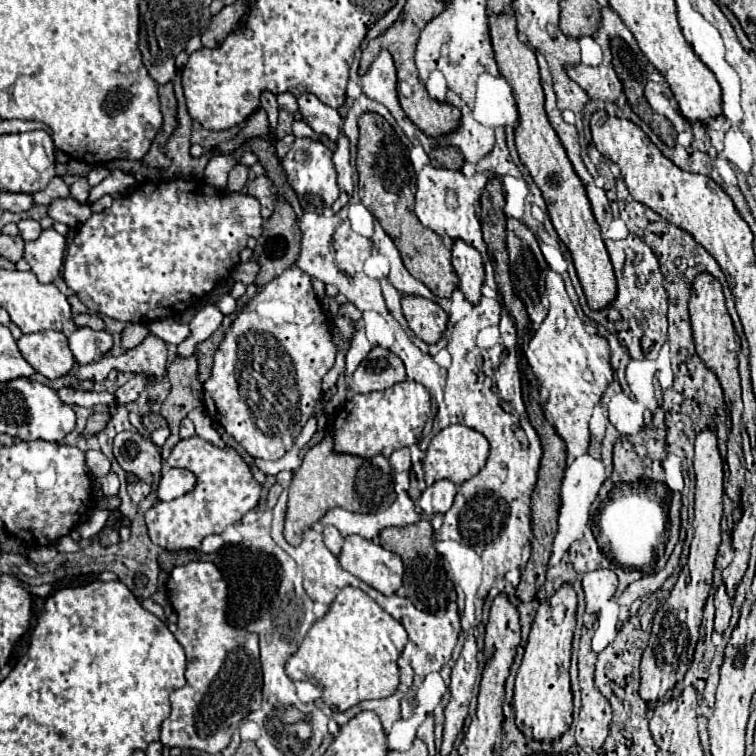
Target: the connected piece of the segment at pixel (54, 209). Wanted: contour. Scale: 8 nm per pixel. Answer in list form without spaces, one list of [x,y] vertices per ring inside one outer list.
[[[74,198],[68,200],[54,200],[48,208],[48,216],[56,222],[62,222],[66,226],[78,226],[84,224],[90,218],[92,210],[86,204],[78,204]]]

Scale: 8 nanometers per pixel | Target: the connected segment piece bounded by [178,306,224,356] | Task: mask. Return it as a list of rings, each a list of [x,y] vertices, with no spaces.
[[[204,306],[192,320],[190,320],[190,336],[178,344],[180,356],[190,356],[200,342],[210,338],[216,328],[222,324],[224,314],[216,306]]]

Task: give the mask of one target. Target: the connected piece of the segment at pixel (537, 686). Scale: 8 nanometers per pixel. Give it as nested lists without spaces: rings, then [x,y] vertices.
[[[564,584],[550,600],[546,600],[534,618],[528,646],[516,674],[514,712],[518,730],[532,740],[556,742],[572,724],[572,692],[570,692],[570,650],[576,626],[576,592]]]

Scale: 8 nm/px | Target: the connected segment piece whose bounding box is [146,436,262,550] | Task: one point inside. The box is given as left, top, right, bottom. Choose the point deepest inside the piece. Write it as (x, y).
(225, 490)

